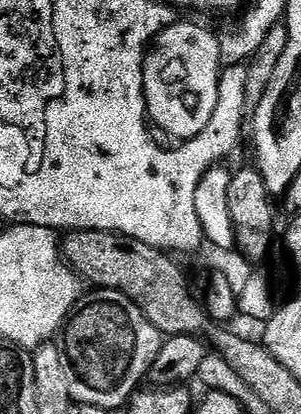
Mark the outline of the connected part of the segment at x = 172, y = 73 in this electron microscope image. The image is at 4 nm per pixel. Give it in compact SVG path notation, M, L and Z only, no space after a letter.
M175 20L167 30L161 30L149 47L144 64L144 92L149 121L167 132L172 132L172 136L179 140L194 138L204 132L216 112L218 80L223 66L218 35L213 29L205 30L194 22Z

